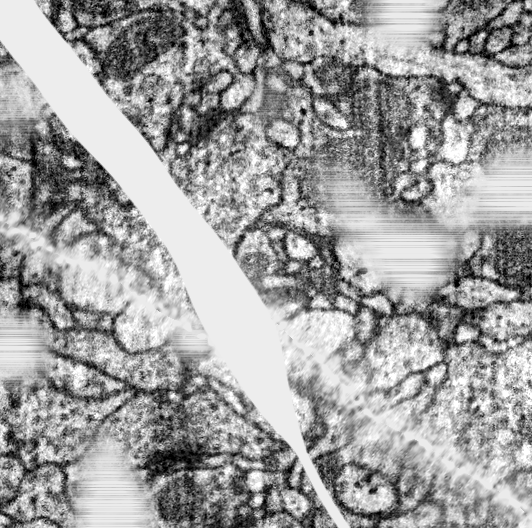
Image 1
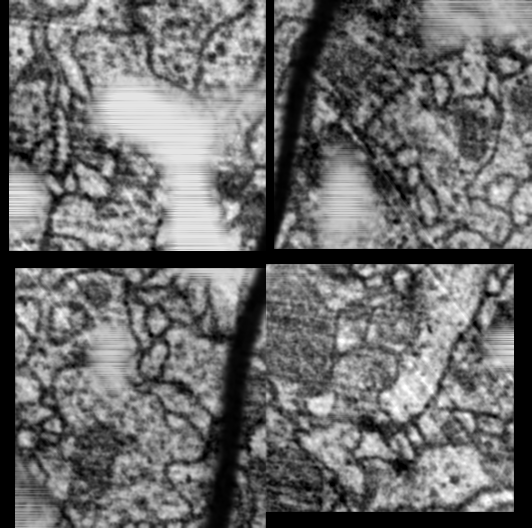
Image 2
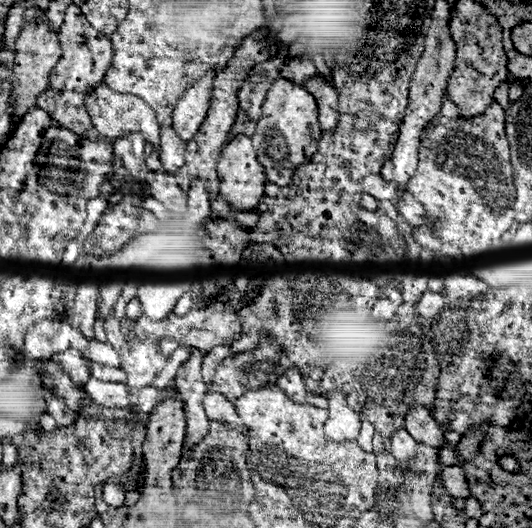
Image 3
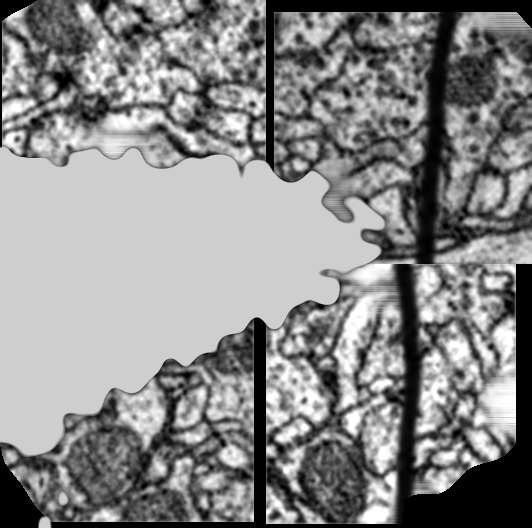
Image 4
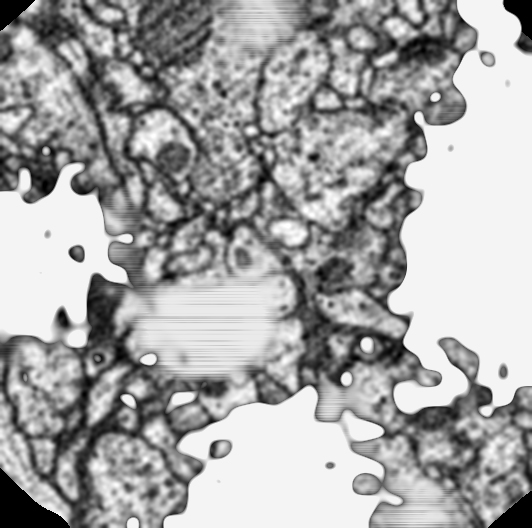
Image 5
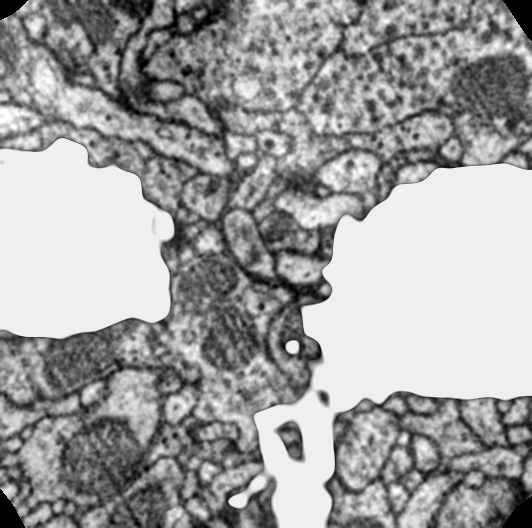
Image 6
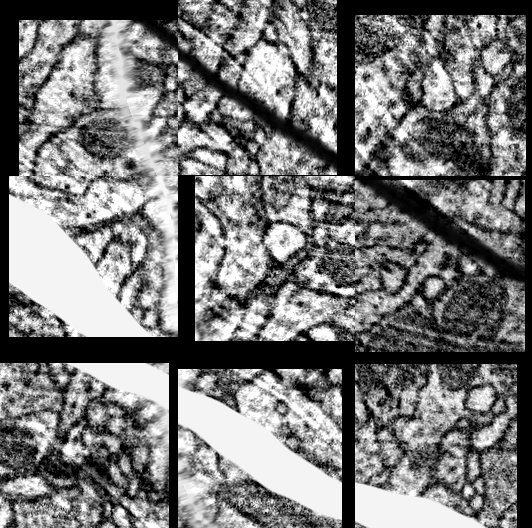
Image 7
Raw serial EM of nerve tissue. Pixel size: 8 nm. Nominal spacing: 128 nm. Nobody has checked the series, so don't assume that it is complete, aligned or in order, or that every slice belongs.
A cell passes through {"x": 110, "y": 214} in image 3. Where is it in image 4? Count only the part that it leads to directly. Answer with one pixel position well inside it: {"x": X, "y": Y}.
{"x": 227, "y": 42}

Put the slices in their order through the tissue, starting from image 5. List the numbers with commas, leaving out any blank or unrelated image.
5, 7, 3, 1, 2, 6, 4

